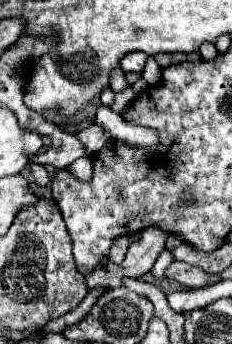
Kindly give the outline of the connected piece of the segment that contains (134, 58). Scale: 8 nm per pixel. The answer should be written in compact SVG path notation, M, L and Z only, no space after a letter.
M135 51L135 53L129 53L129 55L125 55L123 59L121 59L121 69L125 71L125 73L129 73L129 71L143 71L143 67L145 67L145 59L147 59L147 55L145 53L141 53L141 51Z

